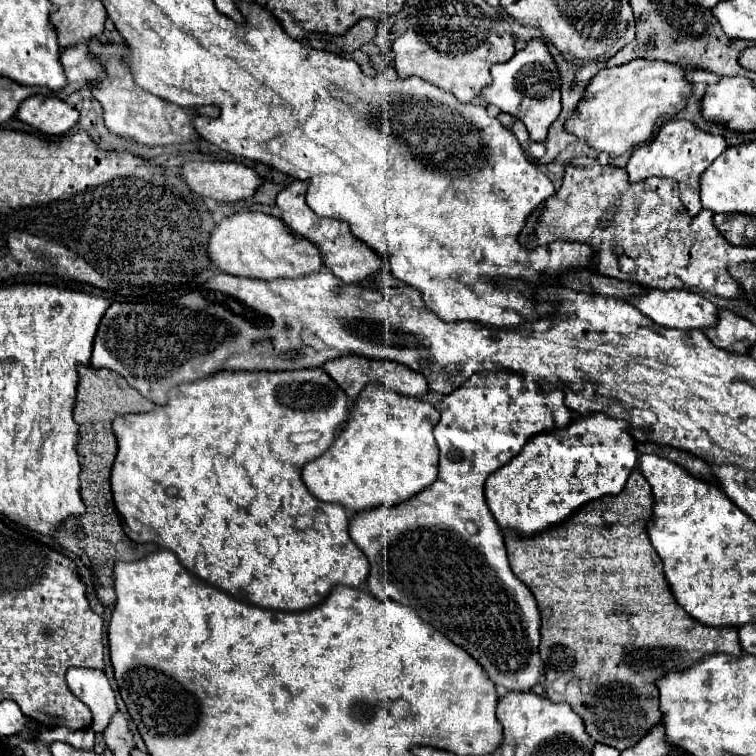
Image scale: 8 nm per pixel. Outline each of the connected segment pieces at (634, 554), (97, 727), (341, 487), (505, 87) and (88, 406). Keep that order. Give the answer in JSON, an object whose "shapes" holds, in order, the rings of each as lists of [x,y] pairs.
{"shapes":[[[[635,468],[621,494],[605,496],[581,506],[567,522],[545,530],[539,536],[519,538],[509,532],[505,542],[511,570],[521,582],[525,582],[539,604],[539,654],[547,668],[543,682],[545,694],[553,702],[567,702],[573,712],[583,718],[585,730],[595,742],[617,750],[635,746],[653,726],[663,722],[657,680],[667,672],[687,670],[709,654],[729,654],[735,658],[743,656],[737,626],[703,626],[677,604],[665,580],[661,558],[657,556],[647,534],[653,504],[655,500],[651,486],[643,472]]],[[[69,668],[67,670],[67,684],[71,692],[89,706],[93,712],[91,728],[95,732],[103,732],[115,716],[117,702],[113,688],[103,670],[87,670],[87,668]]],[[[369,384],[361,392],[359,400],[355,400],[347,426],[335,438],[329,450],[319,458],[311,460],[303,468],[303,482],[315,498],[323,502],[341,504],[353,512],[363,512],[377,506],[389,506],[389,504],[397,506],[413,498],[417,492],[429,488],[437,480],[439,450],[433,438],[433,426],[437,422],[439,422],[439,412],[429,402],[399,396],[393,390],[385,388],[383,384]]],[[[541,38],[529,40],[527,46],[523,50],[519,50],[509,62],[491,66],[491,76],[493,76],[493,84],[483,88],[481,96],[489,104],[519,118],[527,126],[529,138],[533,142],[543,142],[547,138],[547,130],[549,130],[551,122],[561,112],[559,70],[557,70],[557,64],[555,64],[551,52],[547,50],[547,44]]],[[[79,366],[79,386],[77,386],[77,402],[75,402],[73,418],[77,424],[83,424],[83,428],[87,428],[87,432],[91,432],[91,428],[95,428],[95,424],[91,424],[91,420],[103,420],[103,428],[111,428],[113,420],[119,414],[131,412],[131,408],[127,408],[127,404],[139,404],[139,400],[143,400],[143,404],[153,404],[151,400],[141,396],[135,388],[131,388],[123,376],[109,372],[109,370],[95,370],[91,366]]]]}

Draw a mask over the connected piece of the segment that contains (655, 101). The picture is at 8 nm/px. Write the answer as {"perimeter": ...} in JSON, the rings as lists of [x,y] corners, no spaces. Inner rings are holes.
{"perimeter":[[[631,60],[623,66],[599,70],[585,88],[583,100],[577,104],[573,116],[567,118],[567,132],[585,140],[593,150],[609,156],[621,156],[627,150],[639,148],[649,142],[653,126],[663,114],[677,114],[687,96],[691,84],[685,78],[685,70],[667,62]]]}

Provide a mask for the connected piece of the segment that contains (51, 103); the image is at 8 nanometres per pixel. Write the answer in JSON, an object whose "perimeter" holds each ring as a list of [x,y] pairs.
{"perimeter":[[[31,96],[23,100],[17,118],[29,124],[41,136],[65,136],[79,120],[79,112],[57,96]]]}

